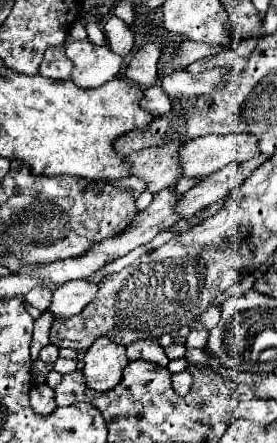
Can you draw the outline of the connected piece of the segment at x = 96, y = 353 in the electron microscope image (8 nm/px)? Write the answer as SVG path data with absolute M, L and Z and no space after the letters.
M98 338L84 356L86 384L94 392L106 392L118 384L122 370L126 368L126 350L122 344L114 344L110 338Z

